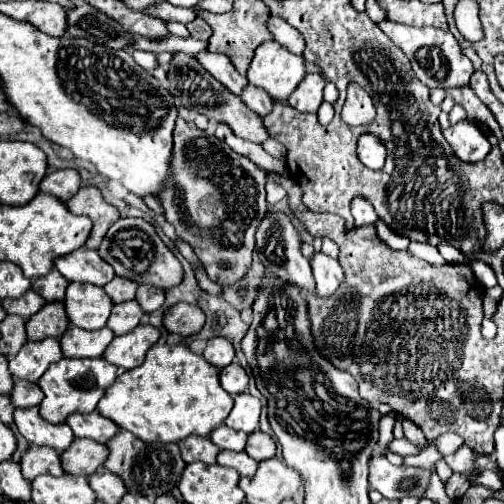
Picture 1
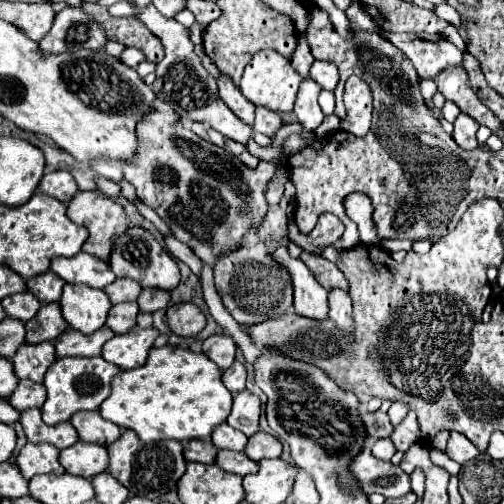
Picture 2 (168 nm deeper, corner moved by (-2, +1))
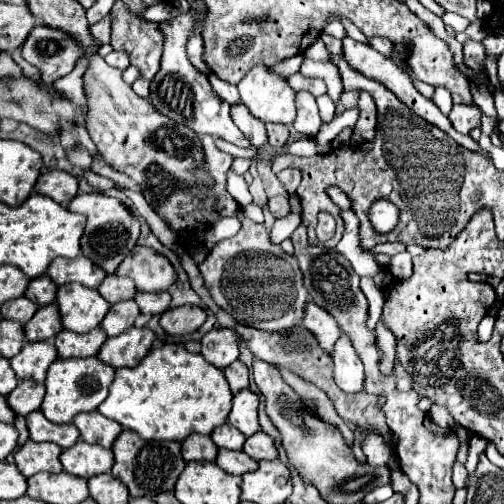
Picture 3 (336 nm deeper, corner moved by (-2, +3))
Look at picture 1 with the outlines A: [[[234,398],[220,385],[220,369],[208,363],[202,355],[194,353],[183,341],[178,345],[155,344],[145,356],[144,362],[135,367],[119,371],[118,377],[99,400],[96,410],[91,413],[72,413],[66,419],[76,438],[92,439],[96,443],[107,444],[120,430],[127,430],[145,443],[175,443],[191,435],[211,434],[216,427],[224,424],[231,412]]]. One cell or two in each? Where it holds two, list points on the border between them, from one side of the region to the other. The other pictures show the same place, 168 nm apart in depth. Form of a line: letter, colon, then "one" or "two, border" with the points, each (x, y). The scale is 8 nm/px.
A: two, border (95, 410), (107, 416), (120, 429)

